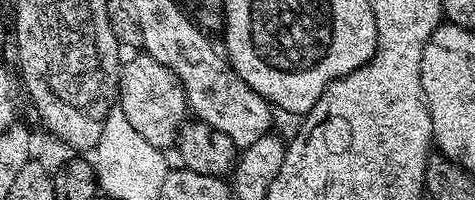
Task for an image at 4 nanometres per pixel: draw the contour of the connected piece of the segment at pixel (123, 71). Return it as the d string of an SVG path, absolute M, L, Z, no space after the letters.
M138 52L135 58L121 63L118 72L118 89L116 91L117 109L124 112L128 124L148 140L157 150L165 151L166 146L175 145L178 128L188 118L186 94L178 76L164 64L160 64L151 54Z

